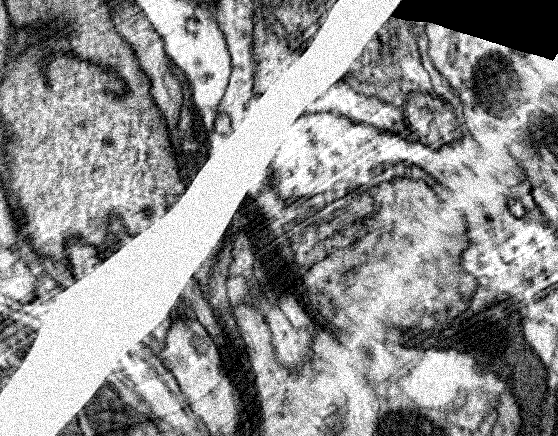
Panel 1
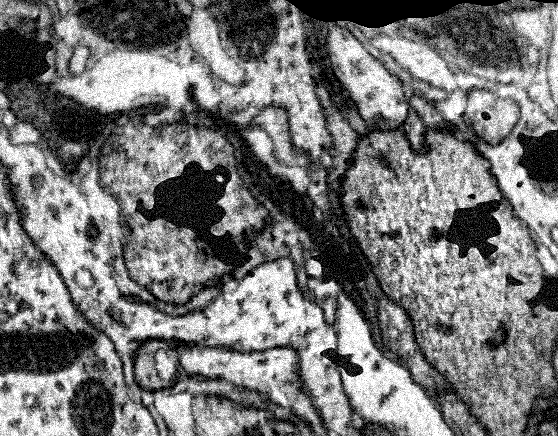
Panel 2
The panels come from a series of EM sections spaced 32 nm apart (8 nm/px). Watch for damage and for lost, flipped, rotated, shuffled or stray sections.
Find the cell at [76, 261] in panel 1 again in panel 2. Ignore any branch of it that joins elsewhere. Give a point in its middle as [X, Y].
[414, 130]

